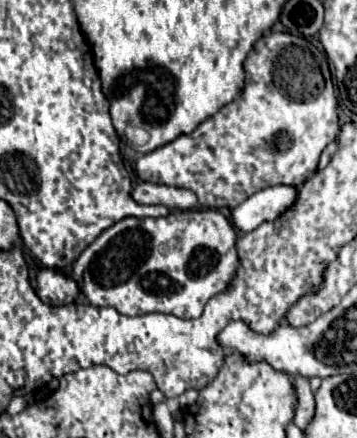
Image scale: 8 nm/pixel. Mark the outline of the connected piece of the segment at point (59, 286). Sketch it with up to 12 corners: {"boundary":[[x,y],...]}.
{"boundary":[[55,269],[37,275],[37,295],[49,305],[67,305],[77,291]]}

